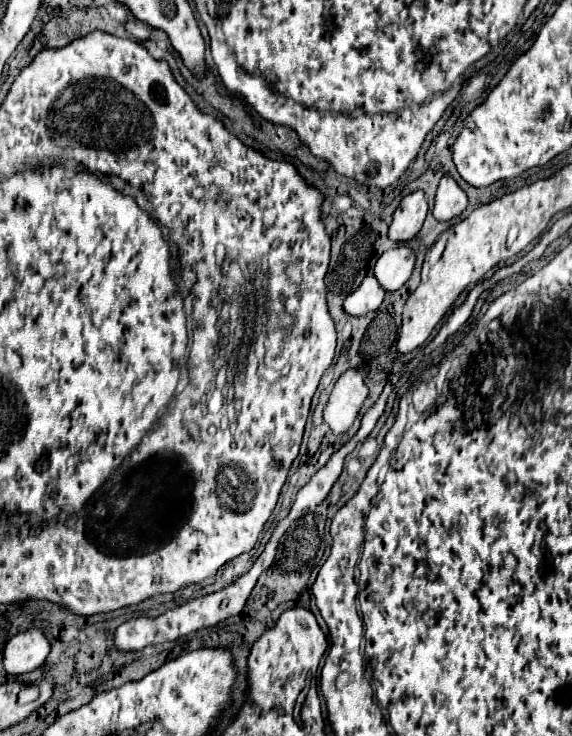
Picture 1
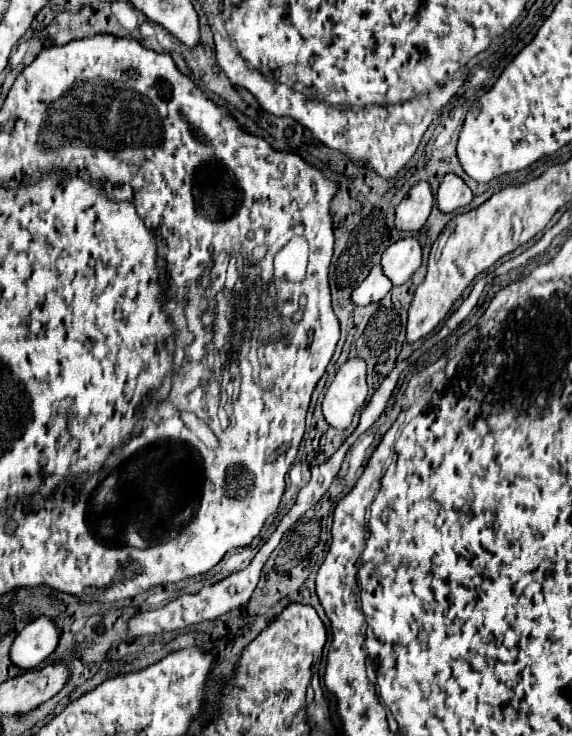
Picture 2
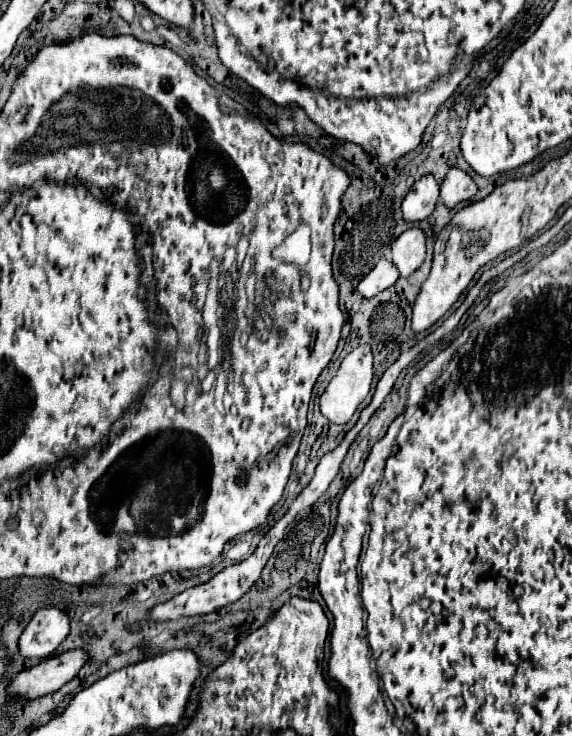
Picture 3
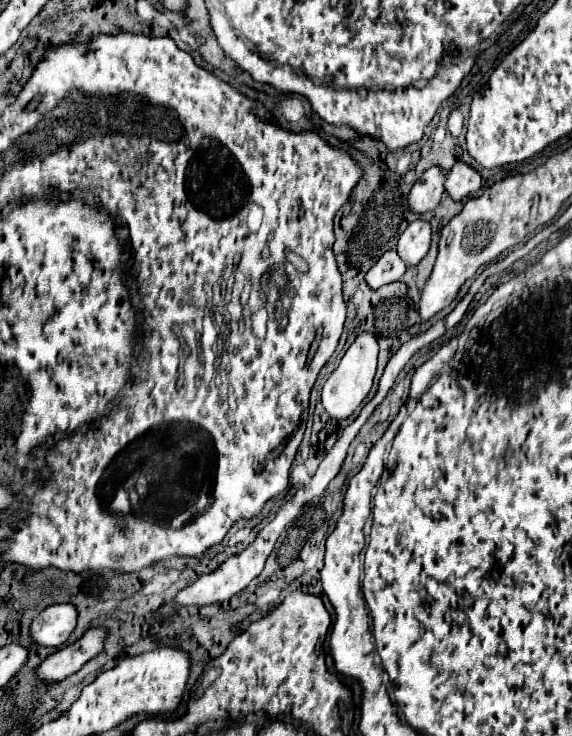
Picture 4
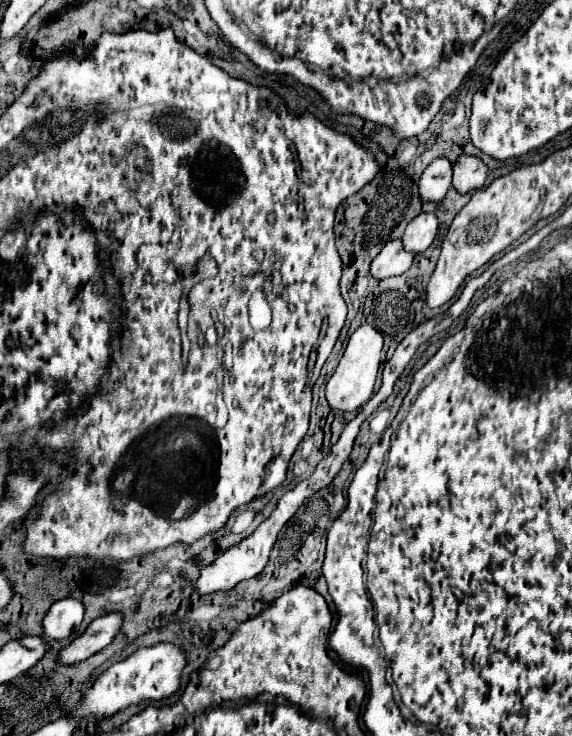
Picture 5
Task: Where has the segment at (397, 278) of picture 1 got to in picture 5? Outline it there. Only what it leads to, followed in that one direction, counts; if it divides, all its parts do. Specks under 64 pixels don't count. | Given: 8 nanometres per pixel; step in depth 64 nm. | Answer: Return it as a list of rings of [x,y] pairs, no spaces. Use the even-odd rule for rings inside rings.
[[[420,214],[416,216],[408,226],[406,232],[402,236],[402,246],[404,250],[412,252],[414,256],[424,254],[424,250],[428,250],[428,246],[432,244],[434,236],[438,230],[438,220],[434,214]]]

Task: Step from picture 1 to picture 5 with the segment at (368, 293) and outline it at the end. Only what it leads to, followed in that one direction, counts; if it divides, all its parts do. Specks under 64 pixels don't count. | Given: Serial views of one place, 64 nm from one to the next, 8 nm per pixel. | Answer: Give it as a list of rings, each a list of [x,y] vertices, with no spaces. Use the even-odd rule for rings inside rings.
[[[392,240],[392,242],[386,242],[382,252],[372,260],[370,276],[376,280],[400,276],[412,266],[412,262],[414,258],[410,256],[410,252],[404,252],[400,240]]]

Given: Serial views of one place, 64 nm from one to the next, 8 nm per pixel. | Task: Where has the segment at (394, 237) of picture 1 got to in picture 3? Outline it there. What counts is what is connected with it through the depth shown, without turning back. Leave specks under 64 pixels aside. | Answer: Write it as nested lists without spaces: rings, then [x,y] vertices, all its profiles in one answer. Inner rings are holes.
[[[422,176],[414,182],[402,202],[402,216],[406,222],[426,220],[438,202],[438,182],[432,176]]]

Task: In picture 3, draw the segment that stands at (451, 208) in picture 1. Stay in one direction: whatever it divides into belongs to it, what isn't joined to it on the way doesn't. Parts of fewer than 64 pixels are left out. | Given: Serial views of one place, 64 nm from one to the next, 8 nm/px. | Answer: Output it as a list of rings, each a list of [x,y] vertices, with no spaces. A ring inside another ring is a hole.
[[[452,168],[440,186],[440,198],[446,208],[456,208],[462,202],[470,202],[476,192],[478,188],[472,178],[458,168]]]

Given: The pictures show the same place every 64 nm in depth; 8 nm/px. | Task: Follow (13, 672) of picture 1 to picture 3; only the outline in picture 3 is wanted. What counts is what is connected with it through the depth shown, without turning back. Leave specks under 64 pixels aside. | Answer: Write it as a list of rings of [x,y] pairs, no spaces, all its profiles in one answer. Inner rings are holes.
[[[40,608],[18,640],[18,656],[22,660],[48,658],[68,636],[70,620],[66,612],[56,608]]]

